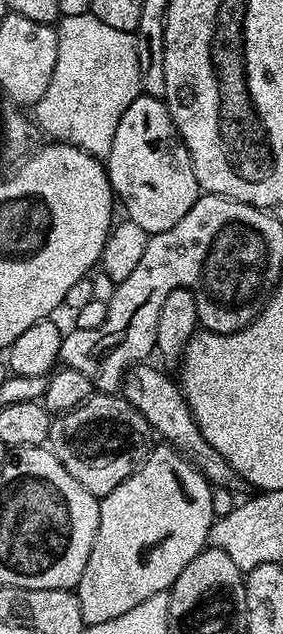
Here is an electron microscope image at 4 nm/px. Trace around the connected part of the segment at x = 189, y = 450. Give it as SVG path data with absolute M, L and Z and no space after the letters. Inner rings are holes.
M139 363L134 366L126 375L126 379L123 382L122 396L123 398L132 404L137 411L145 416L146 422L149 423L151 429L158 435L163 436L161 438L165 443L168 443L174 450L177 451L181 457L197 468L199 472L205 478L208 478L211 487L218 490L227 490L230 487L239 486L239 476L234 469L228 464L226 460L220 455L220 452L216 452L206 440L204 440L203 434L200 432L198 425L195 424L194 418L191 416L190 410L187 408L185 398L182 395L181 387L174 381L168 378L162 371L156 370L151 364Z

